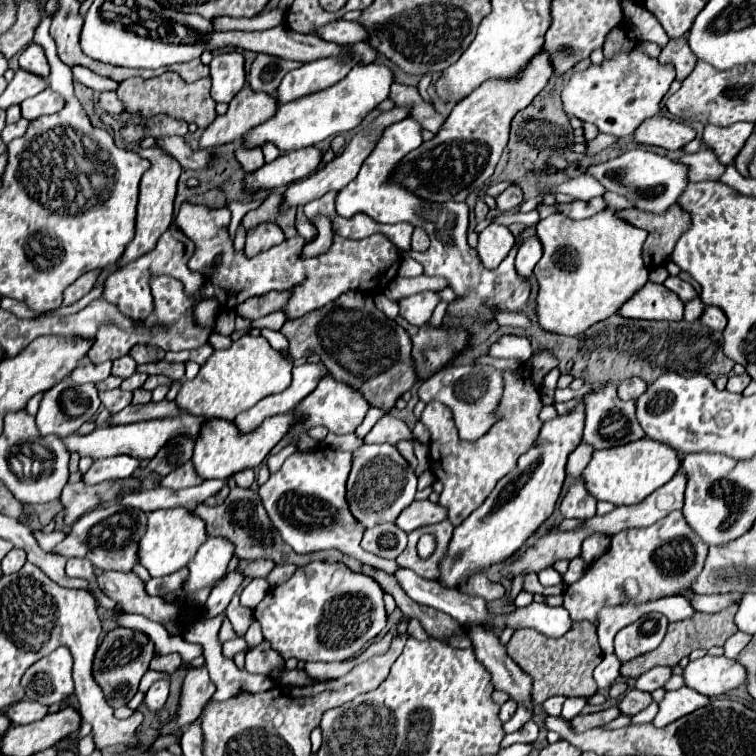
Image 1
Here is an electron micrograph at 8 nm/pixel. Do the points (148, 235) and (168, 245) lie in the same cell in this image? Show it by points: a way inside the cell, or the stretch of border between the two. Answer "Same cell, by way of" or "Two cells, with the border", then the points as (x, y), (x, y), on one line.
Two cells, with the border (119, 268), (129, 265), (133, 260), (137, 261), (142, 255), (154, 249), (160, 237), (173, 224)

